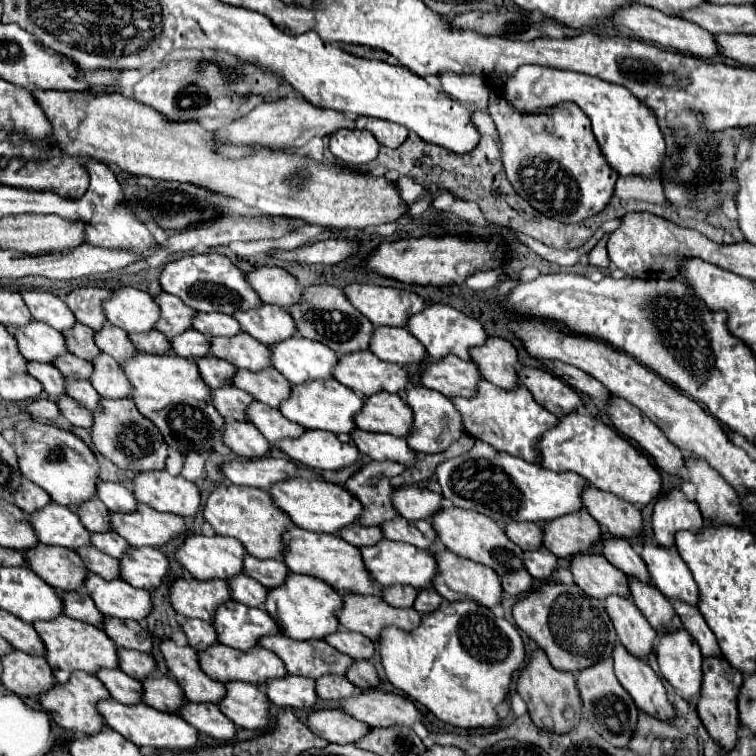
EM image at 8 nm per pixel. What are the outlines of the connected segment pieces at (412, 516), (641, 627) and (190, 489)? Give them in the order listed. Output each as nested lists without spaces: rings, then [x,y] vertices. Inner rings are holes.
[[[402,486],[392,496],[394,508],[406,520],[428,520],[440,508],[444,508],[444,498],[438,492],[420,486]]]
[[[610,596],[604,604],[616,628],[618,640],[624,644],[624,648],[632,652],[632,656],[648,660],[650,652],[654,650],[656,632],[652,630],[644,614],[636,608],[636,604],[630,598]]]
[[[140,472],[130,484],[138,502],[178,516],[196,516],[200,510],[200,492],[194,482],[162,472]]]

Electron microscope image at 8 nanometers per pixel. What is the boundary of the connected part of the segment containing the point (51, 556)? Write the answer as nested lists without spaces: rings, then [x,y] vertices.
[[[38,544],[26,550],[24,558],[28,566],[52,588],[62,592],[84,588],[88,568],[84,568],[84,562],[80,562],[78,552],[60,546]]]

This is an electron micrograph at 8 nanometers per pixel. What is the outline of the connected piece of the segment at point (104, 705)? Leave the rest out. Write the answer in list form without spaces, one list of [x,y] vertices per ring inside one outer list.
[[[104,700],[98,704],[98,712],[104,716],[106,724],[120,732],[126,740],[134,742],[136,746],[150,746],[156,750],[176,750],[176,752],[186,752],[198,746],[198,732],[192,728],[186,720],[180,720],[176,714],[166,714],[160,712],[152,706],[138,704],[138,706],[126,706],[116,700]]]

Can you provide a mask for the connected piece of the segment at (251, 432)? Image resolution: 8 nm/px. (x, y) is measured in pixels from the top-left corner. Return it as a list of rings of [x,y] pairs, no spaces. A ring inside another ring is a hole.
[[[228,420],[224,430],[226,446],[242,458],[262,458],[268,456],[270,444],[264,440],[262,432],[252,422],[236,422]]]

